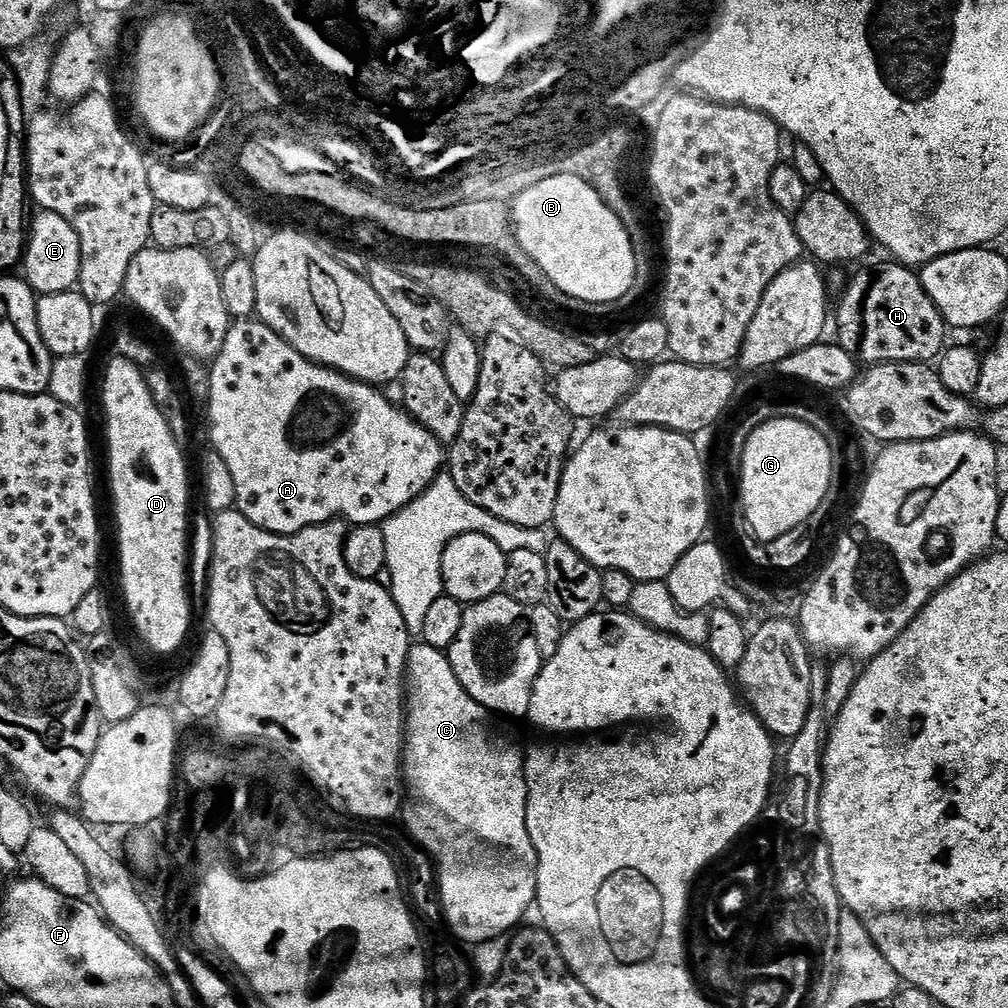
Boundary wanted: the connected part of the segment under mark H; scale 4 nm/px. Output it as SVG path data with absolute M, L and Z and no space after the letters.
M899 262L887 263L864 268L849 282L840 305L834 308L835 339L864 366L935 361L946 347L942 314L913 269Z

